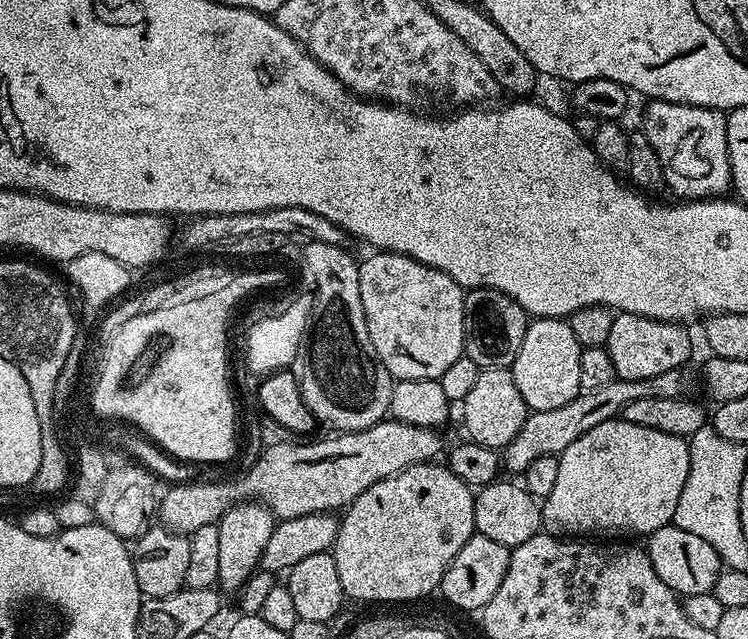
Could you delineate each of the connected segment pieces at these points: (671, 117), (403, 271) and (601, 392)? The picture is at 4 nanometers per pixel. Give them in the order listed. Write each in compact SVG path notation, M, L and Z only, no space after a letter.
M648 100L645 105L642 131L650 140L650 145L654 146L654 151L661 160L661 166L664 167L663 183L667 187L672 187L680 195L677 197L684 200L711 200L723 197L732 183L726 142L727 115L718 108L703 108L693 104L679 104L665 100Z
M376 250L365 260L359 261L358 270L358 290L362 290L362 310L366 310L366 330L370 330L370 342L386 370L392 375L393 381L398 380L439 380L442 374L446 374L446 369L453 362L458 362L458 358L464 355L464 294L465 289L461 288L450 274L438 270L434 266L426 266L409 256L403 256L400 252L386 252Z
M687 367L666 370L666 374L655 376L654 378L642 378L641 380L616 379L610 382L610 386L602 386L599 390L581 391L566 406L558 406L558 410L542 410L541 412L529 411L526 422L518 434L502 450L502 464L516 474L523 474L526 466L538 458L547 456L559 456L570 446L570 442L578 442L586 430L594 430L594 426L615 421L623 413L630 402L638 398L678 398L687 397L692 388L688 381Z

